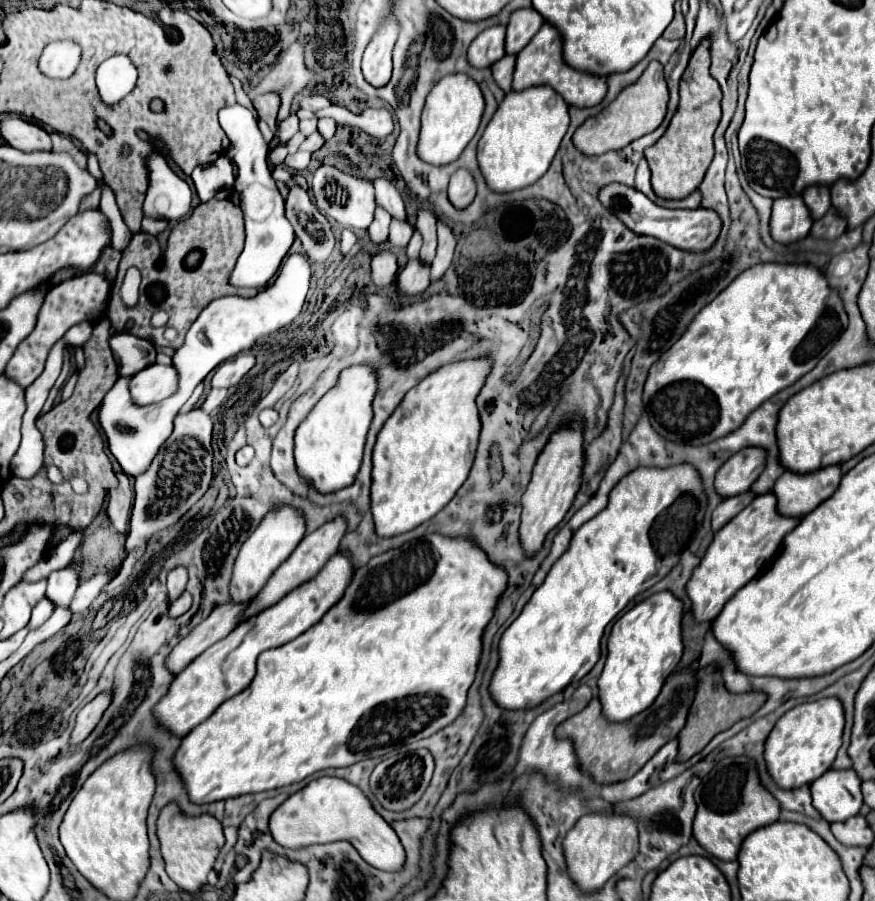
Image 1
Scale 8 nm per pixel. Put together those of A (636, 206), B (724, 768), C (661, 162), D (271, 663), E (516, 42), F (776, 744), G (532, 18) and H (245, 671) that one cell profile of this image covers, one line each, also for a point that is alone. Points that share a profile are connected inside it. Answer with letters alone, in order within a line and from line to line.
A
B
C
D
E G
F
H

